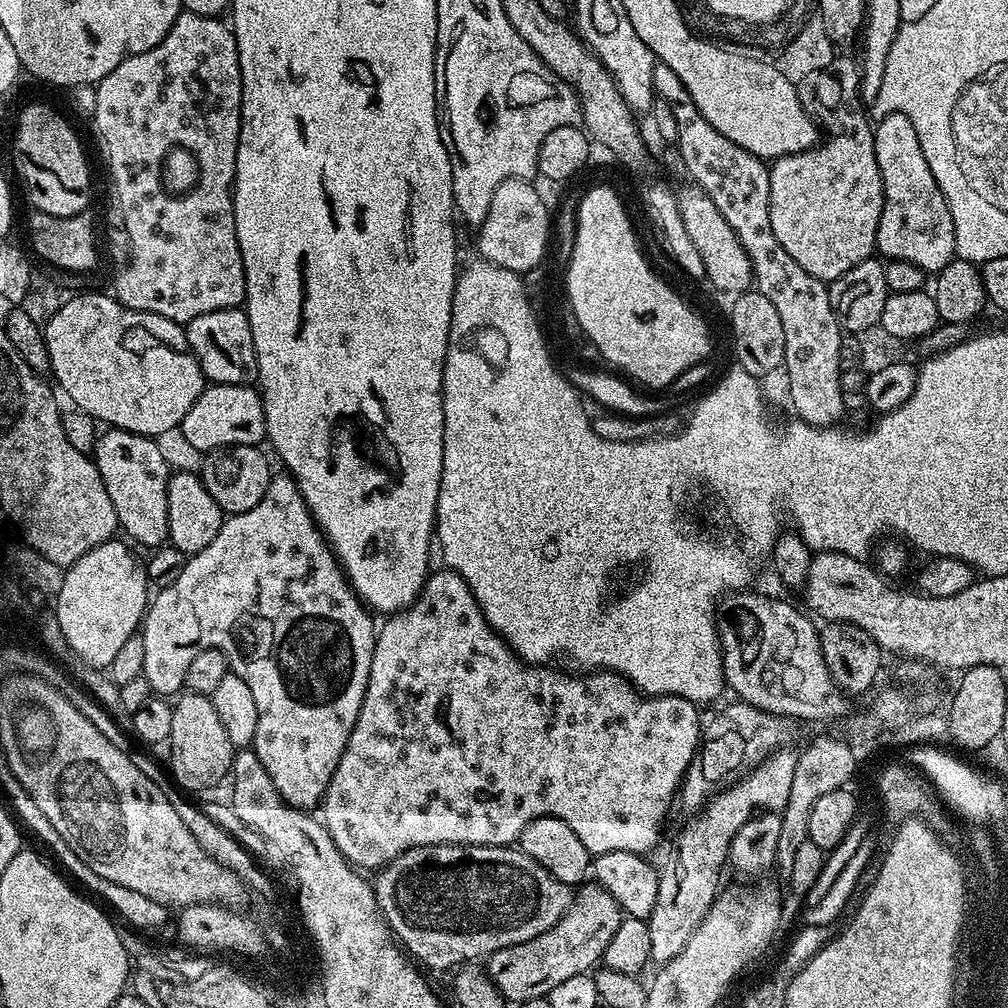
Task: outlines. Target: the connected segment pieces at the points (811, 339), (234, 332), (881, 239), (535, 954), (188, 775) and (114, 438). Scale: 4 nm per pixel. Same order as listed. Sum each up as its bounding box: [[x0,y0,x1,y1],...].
[[653,63,846,425],[185,307,257,384],[872,112,956,274],[487,882,621,1006],[167,691,234,794],[94,431,168,550]]

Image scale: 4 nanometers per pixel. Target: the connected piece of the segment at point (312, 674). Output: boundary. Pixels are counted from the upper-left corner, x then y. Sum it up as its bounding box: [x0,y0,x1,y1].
[142,474,378,810]

